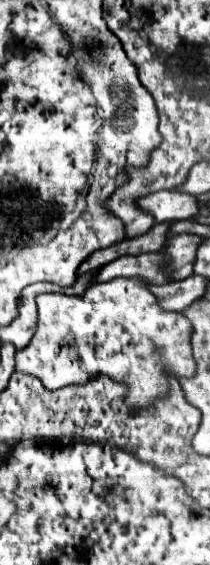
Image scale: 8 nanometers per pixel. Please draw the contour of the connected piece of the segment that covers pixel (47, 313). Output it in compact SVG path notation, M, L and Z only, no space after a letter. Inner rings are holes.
M110 280L108 284L96 284L96 288L88 288L82 296L40 294L36 298L36 304L38 328L30 344L16 354L16 370L38 376L47 390L57 390L68 384L84 384L94 376L108 374L112 376L112 380L128 384L126 400L130 402L130 406L142 408L166 394L166 370L180 376L192 376L194 372L190 322L178 312L164 312L162 308L158 308L156 296L152 296L152 292L148 292L148 286L140 284L140 280Z

